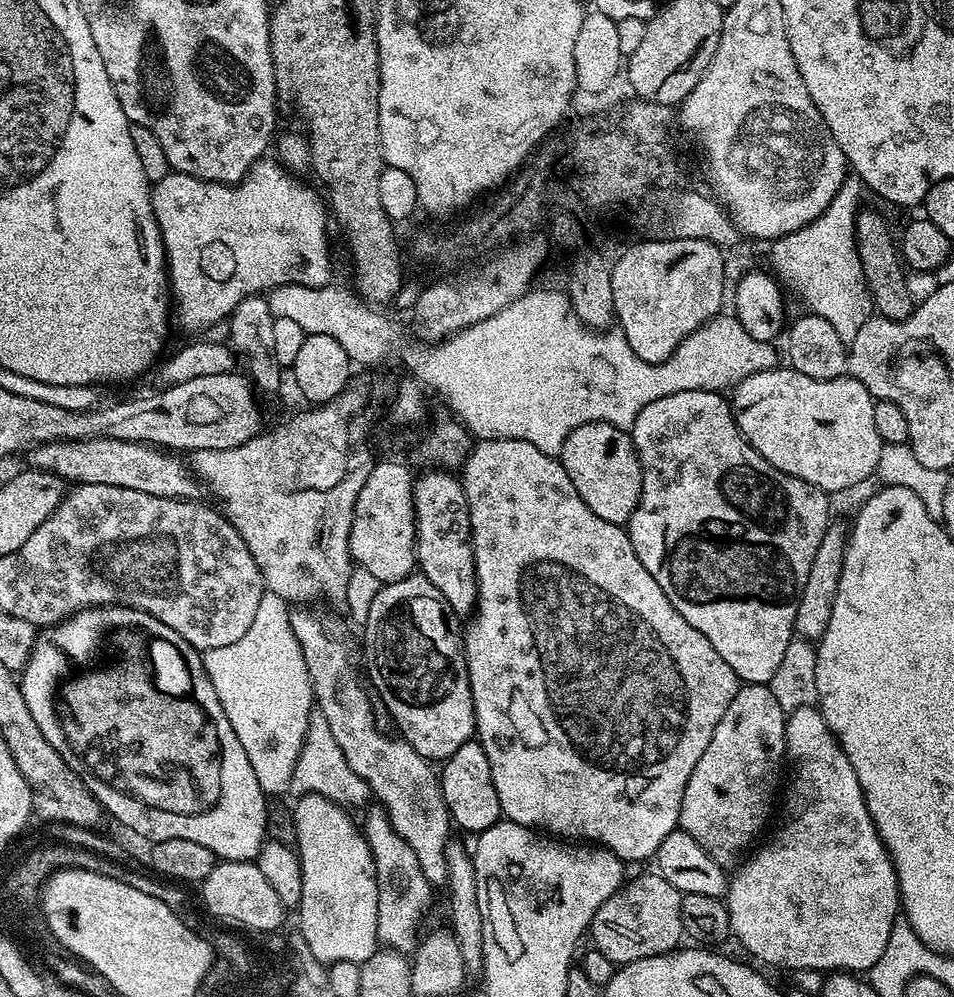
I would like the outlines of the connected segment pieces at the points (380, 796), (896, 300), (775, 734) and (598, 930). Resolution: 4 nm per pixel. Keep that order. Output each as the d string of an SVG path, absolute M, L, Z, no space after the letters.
M312 606L293 607L290 626L298 638L298 646L302 646L302 658L310 674L315 707L330 725L334 742L338 742L342 754L346 754L350 770L368 783L369 793L384 808L393 830L414 850L422 874L433 886L443 885L448 879L444 851L450 843L448 830L451 830L452 824L437 769L423 760L405 740L395 735L387 736L382 729L376 728L373 697L362 676L360 681L356 673L356 664L344 641L343 630L336 621L314 609Z
M863 207L856 215L856 249L860 254L864 280L872 295L872 307L879 315L891 320L904 320L911 314L914 302L906 290L906 268L898 251L898 240L886 217L878 211Z
M741 683L730 706L726 706L726 714L722 714L722 722L714 726L710 746L702 750L690 782L686 782L679 831L690 834L715 864L735 865L753 847L752 839L768 820L780 763L785 760L785 708L774 698L769 685Z
M659 874L640 876L636 881L625 883L624 887L606 898L598 906L590 929L591 947L597 948L610 962L623 966L638 962L642 958L654 958L658 954L674 952L685 939L682 926L682 894L666 878Z

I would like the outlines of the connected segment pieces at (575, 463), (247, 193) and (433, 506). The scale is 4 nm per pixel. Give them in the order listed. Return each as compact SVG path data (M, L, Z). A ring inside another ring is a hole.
M601 420L586 422L570 430L558 459L566 474L570 474L570 482L574 482L574 490L578 490L582 502L586 502L598 518L606 518L611 524L627 525L640 500L644 473L640 471L632 437L625 429Z
M268 159L257 160L238 184L199 180L190 174L170 170L166 178L151 185L154 218L164 239L164 256L168 259L174 320L186 331L196 332L192 334L207 333L204 332L207 328L231 316L243 299L277 288L279 284L322 288L331 281L328 279L332 276L332 252L328 249L329 217L325 201L316 197L310 185L303 184L297 175L285 170L279 159Z
M424 470L412 481L416 515L416 562L419 575L436 587L457 617L471 617L476 611L476 567L472 531L464 485L459 475L448 470Z

